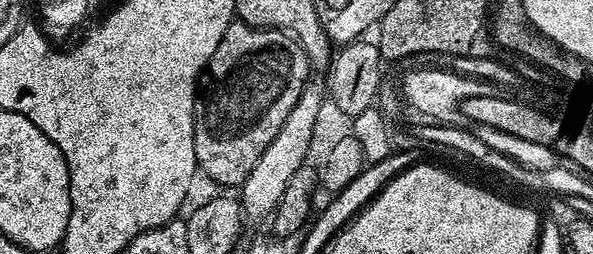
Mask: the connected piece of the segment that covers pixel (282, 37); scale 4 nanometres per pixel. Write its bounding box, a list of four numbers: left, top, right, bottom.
[193,19,310,187]

